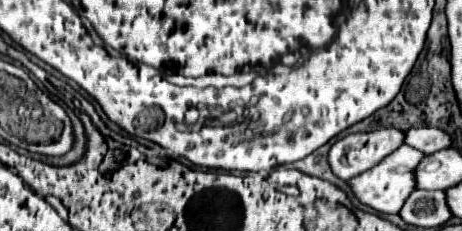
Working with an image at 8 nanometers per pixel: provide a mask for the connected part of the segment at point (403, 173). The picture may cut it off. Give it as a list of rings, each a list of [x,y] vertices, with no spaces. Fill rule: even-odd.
[[[403,144],[395,152],[391,152],[387,158],[383,158],[377,166],[373,166],[371,170],[347,180],[347,184],[351,186],[355,198],[361,204],[381,214],[399,214],[407,196],[415,190],[415,164],[419,164],[419,158],[423,158],[419,150],[411,150],[411,146]]]

